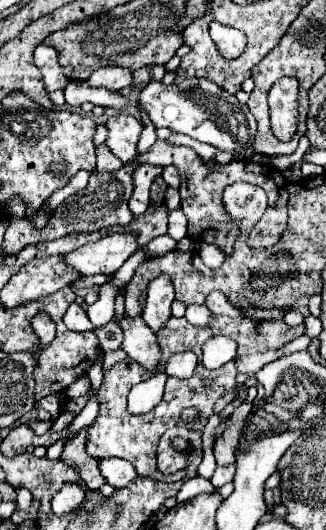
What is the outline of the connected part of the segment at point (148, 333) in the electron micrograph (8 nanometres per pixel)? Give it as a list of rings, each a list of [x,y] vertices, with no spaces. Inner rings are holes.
[[[123,317],[119,325],[125,333],[125,341],[121,347],[127,351],[127,355],[143,369],[157,373],[157,367],[161,363],[161,347],[157,343],[155,333],[141,317]]]

